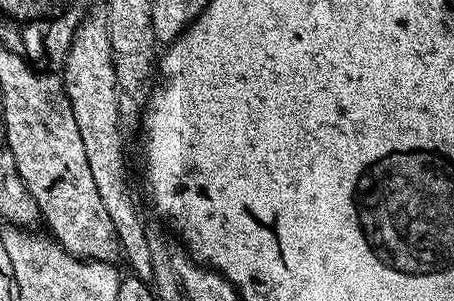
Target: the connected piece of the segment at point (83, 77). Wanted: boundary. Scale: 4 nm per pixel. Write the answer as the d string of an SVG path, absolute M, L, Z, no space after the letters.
M86 16L81 26L75 31L75 35L69 44L65 68L63 70L63 84L65 94L71 103L71 111L75 115L75 124L79 127L79 135L83 139L83 147L87 150L87 164L91 166L91 175L95 179L95 188L99 190L99 199L103 199L103 207L107 215L111 215L111 223L115 223L115 235L121 244L123 257L129 260L129 265L134 274L142 281L149 283L153 279L153 264L151 263L151 247L147 239L146 222L141 222L137 214L137 205L133 202L133 193L129 190L129 169L125 166L125 137L121 134L123 122L121 112L117 106L117 76L113 66L113 52L111 51L111 39L107 35L107 23L104 16Z

